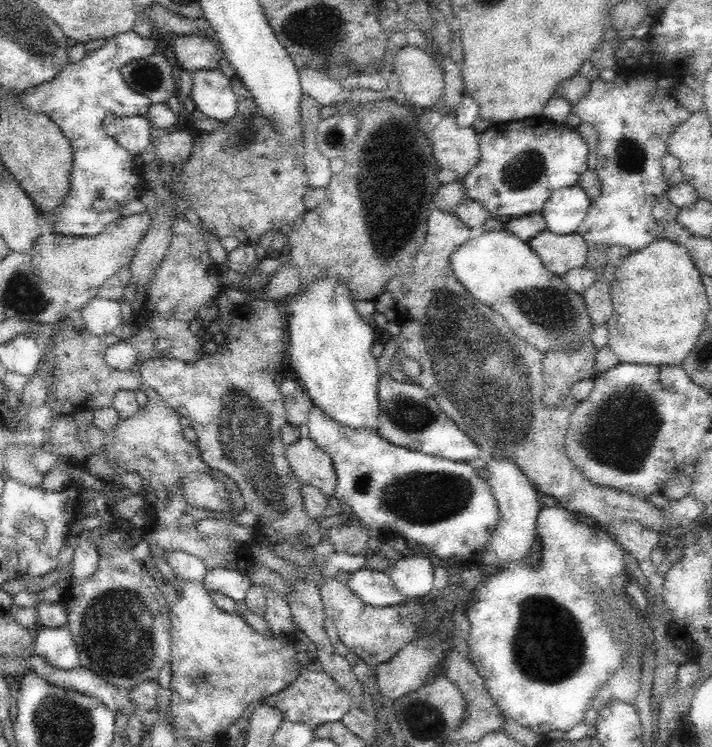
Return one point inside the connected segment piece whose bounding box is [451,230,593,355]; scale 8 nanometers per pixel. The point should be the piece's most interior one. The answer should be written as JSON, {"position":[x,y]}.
{"position":[503,272]}

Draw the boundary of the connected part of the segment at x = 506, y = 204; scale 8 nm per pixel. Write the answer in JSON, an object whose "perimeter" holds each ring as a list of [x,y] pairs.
{"perimeter":[[[530,116],[526,120],[512,120],[508,123],[492,123],[481,132],[479,140],[480,160],[471,168],[462,180],[462,186],[468,199],[478,201],[491,218],[494,216],[522,216],[531,212],[541,212],[551,192],[578,184],[580,176],[588,169],[586,161],[590,151],[585,138],[577,128],[556,123],[547,117]]]}

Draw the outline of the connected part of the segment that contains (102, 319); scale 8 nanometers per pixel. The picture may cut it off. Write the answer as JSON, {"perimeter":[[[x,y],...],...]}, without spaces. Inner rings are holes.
{"perimeter":[[[96,297],[76,314],[76,321],[96,336],[108,335],[123,322],[120,305],[119,301]]]}

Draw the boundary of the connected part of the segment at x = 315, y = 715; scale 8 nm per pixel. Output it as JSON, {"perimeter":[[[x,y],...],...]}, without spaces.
{"perimeter":[[[300,671],[296,680],[274,696],[267,696],[263,702],[267,707],[279,710],[283,721],[306,723],[310,728],[324,723],[341,721],[342,717],[353,706],[352,695],[336,685],[336,681],[324,671]]]}

